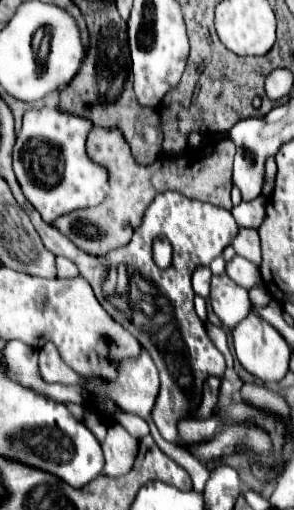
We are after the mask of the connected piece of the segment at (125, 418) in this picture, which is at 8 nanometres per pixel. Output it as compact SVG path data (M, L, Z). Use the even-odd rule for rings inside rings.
M117 411L115 421L117 421L119 425L123 425L123 427L125 427L133 437L137 437L137 439L149 435L149 425L147 425L147 421L141 421L141 417L137 417L137 415Z

